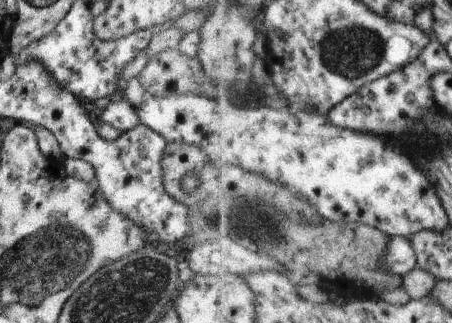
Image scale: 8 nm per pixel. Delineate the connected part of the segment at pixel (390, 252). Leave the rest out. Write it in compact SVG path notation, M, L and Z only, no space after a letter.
M392 237L386 248L385 266L392 274L404 276L419 267L419 258L409 237Z

